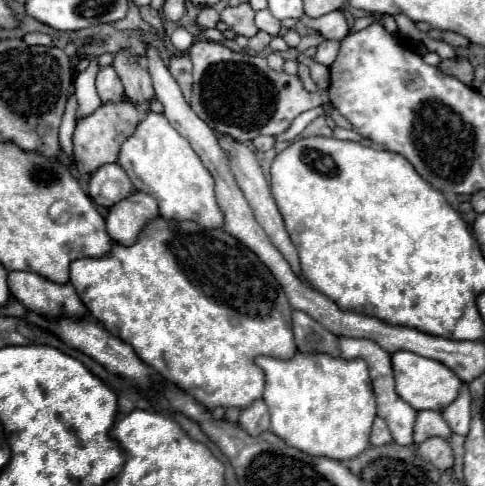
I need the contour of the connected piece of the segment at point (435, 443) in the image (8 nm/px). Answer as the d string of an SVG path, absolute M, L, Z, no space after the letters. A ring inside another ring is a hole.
M432 436L428 440L424 440L418 448L418 454L426 460L432 460L438 468L452 468L452 448L448 444L446 438L440 436Z

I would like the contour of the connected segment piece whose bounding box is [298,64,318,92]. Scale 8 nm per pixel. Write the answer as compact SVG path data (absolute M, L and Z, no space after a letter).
M298 64L298 78L300 78L300 82L304 84L306 90L310 90L310 92L316 92L318 90L316 84L312 82L312 78L310 78L310 70L308 70L306 64Z

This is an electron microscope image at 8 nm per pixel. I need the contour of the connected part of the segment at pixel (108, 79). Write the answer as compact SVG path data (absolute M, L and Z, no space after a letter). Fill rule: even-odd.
M104 66L100 68L98 76L96 76L96 90L102 102L122 102L124 96L124 86L116 74L116 70L112 66Z

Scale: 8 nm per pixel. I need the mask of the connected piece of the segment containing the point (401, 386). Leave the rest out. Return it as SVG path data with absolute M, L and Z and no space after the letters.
M408 350L394 352L390 360L396 380L396 394L414 410L444 410L444 406L448 406L448 402L452 402L452 398L456 398L460 392L460 378L456 378L456 374L452 374L452 370L448 370L448 366L442 362L418 356Z

